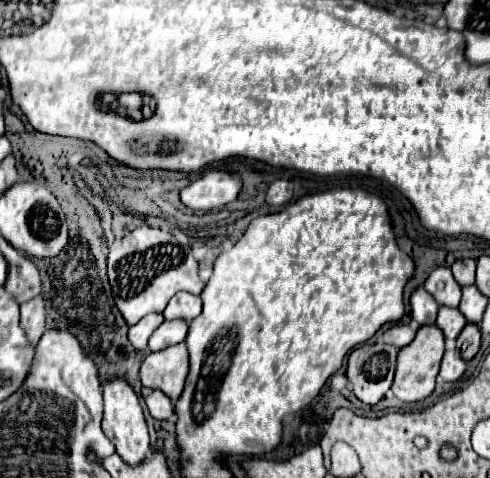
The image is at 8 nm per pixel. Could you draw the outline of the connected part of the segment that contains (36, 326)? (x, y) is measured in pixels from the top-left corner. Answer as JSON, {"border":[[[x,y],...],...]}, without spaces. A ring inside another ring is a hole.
{"border":[[[33,297],[21,305],[21,327],[25,329],[29,341],[37,343],[45,331],[45,299]]]}

